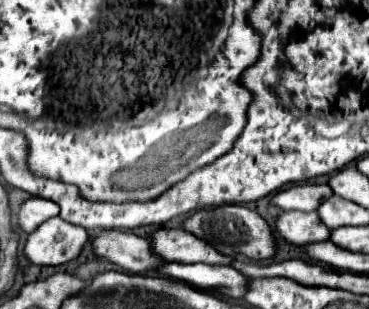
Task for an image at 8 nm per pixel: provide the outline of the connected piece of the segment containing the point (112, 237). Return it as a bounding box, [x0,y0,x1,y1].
[90,230,164,272]

